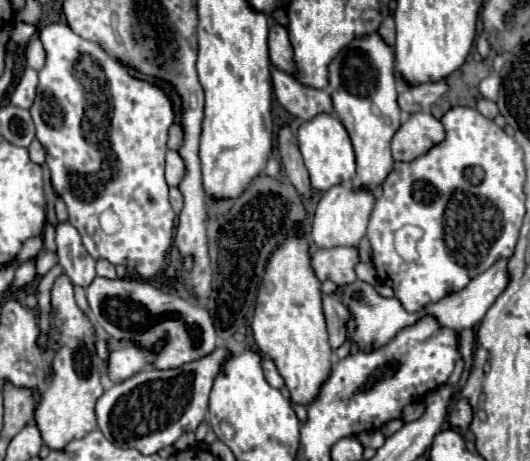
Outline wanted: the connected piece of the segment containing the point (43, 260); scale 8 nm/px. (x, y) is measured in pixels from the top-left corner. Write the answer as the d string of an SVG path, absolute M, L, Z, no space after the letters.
M43 251L37 259L35 259L35 269L37 269L37 275L39 277L43 277L53 265L55 265L55 261L57 261L57 257L55 257L55 253L49 253L49 251Z

